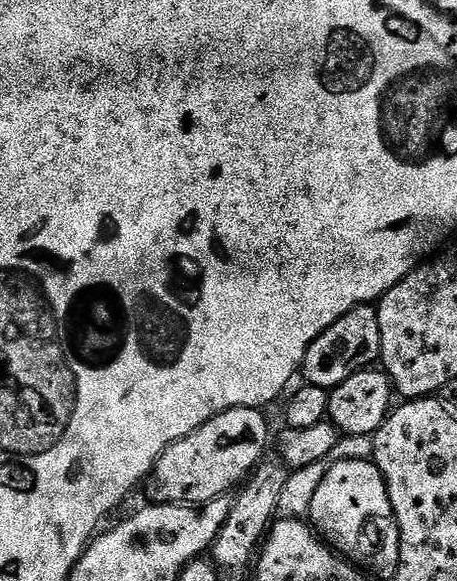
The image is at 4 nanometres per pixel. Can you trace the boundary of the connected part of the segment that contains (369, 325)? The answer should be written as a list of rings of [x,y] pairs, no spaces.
[[[365,305],[350,309],[346,317],[338,317],[338,321],[334,321],[334,325],[330,325],[330,329],[326,329],[326,333],[322,333],[310,345],[302,368],[303,382],[329,389],[342,385],[346,377],[371,368],[379,360],[381,345],[382,333],[378,329],[376,307]]]

